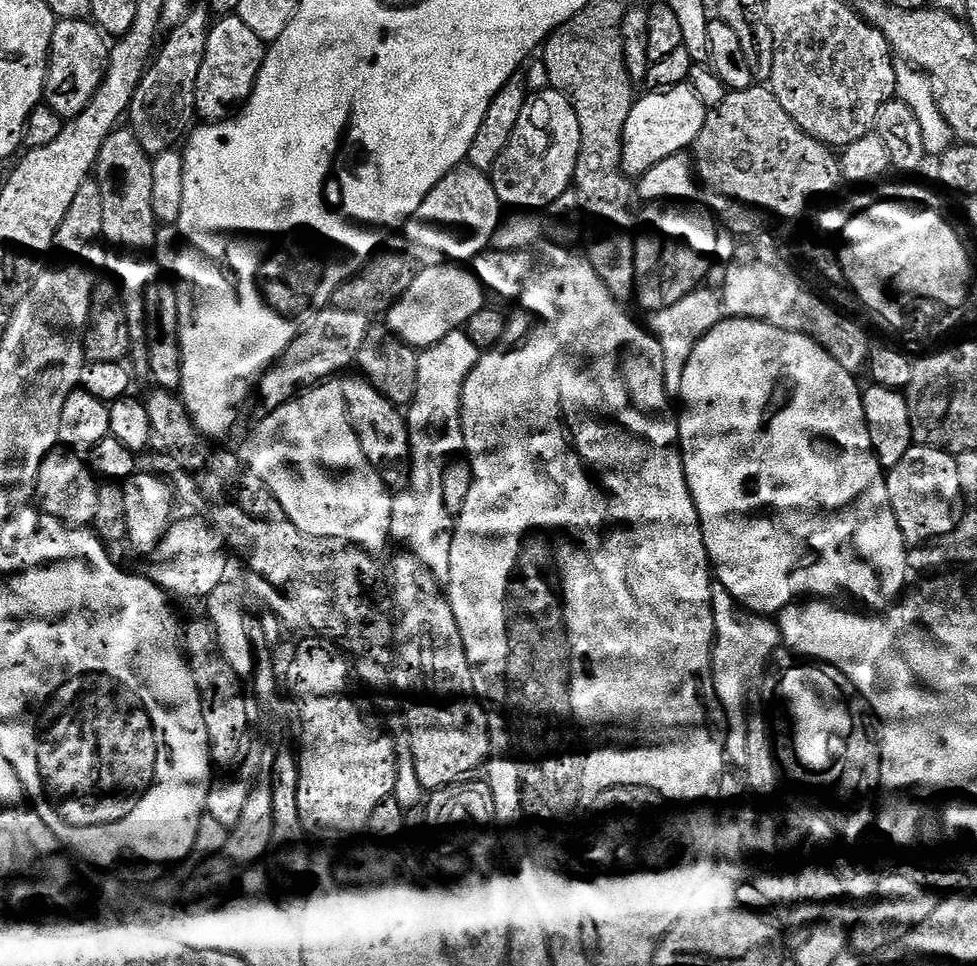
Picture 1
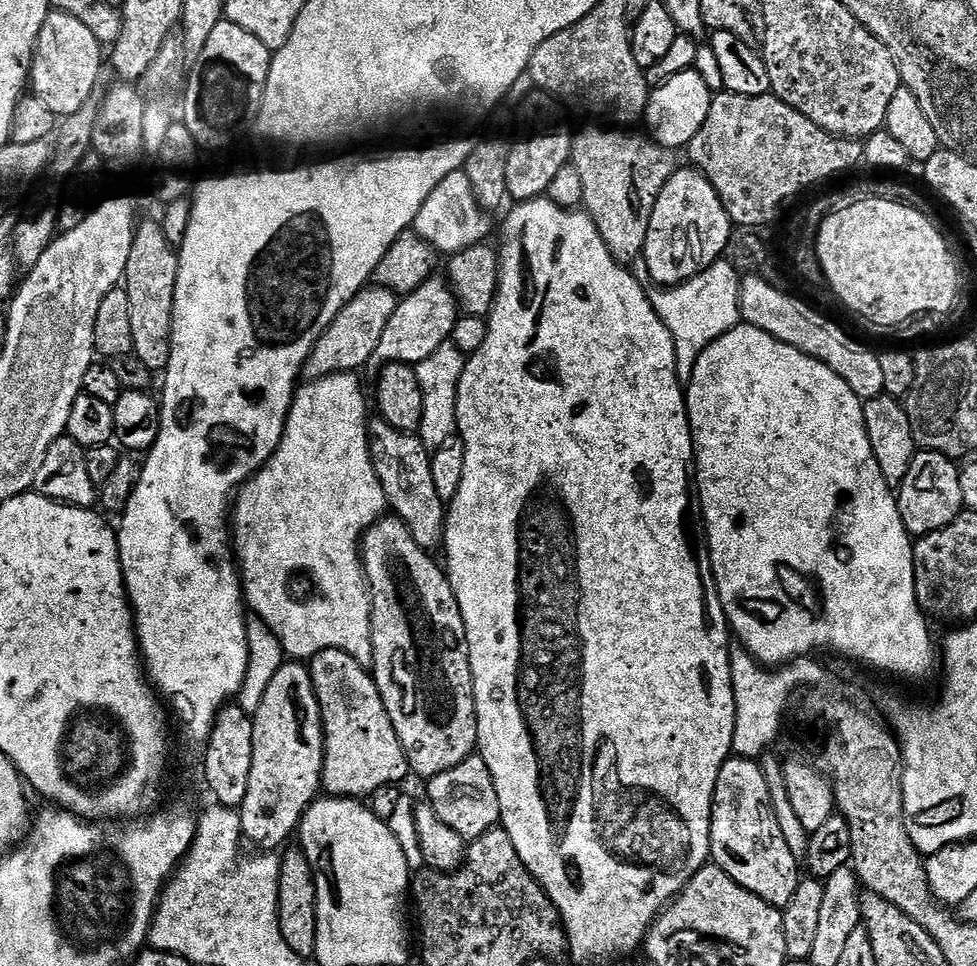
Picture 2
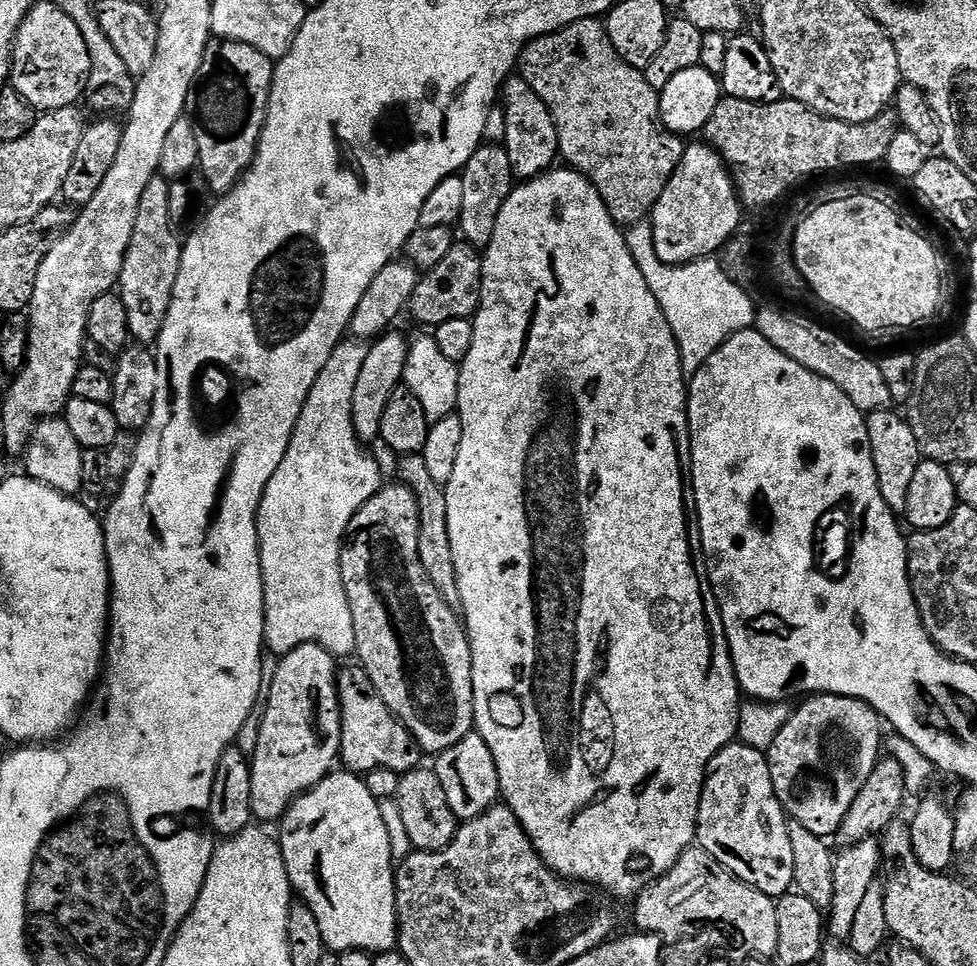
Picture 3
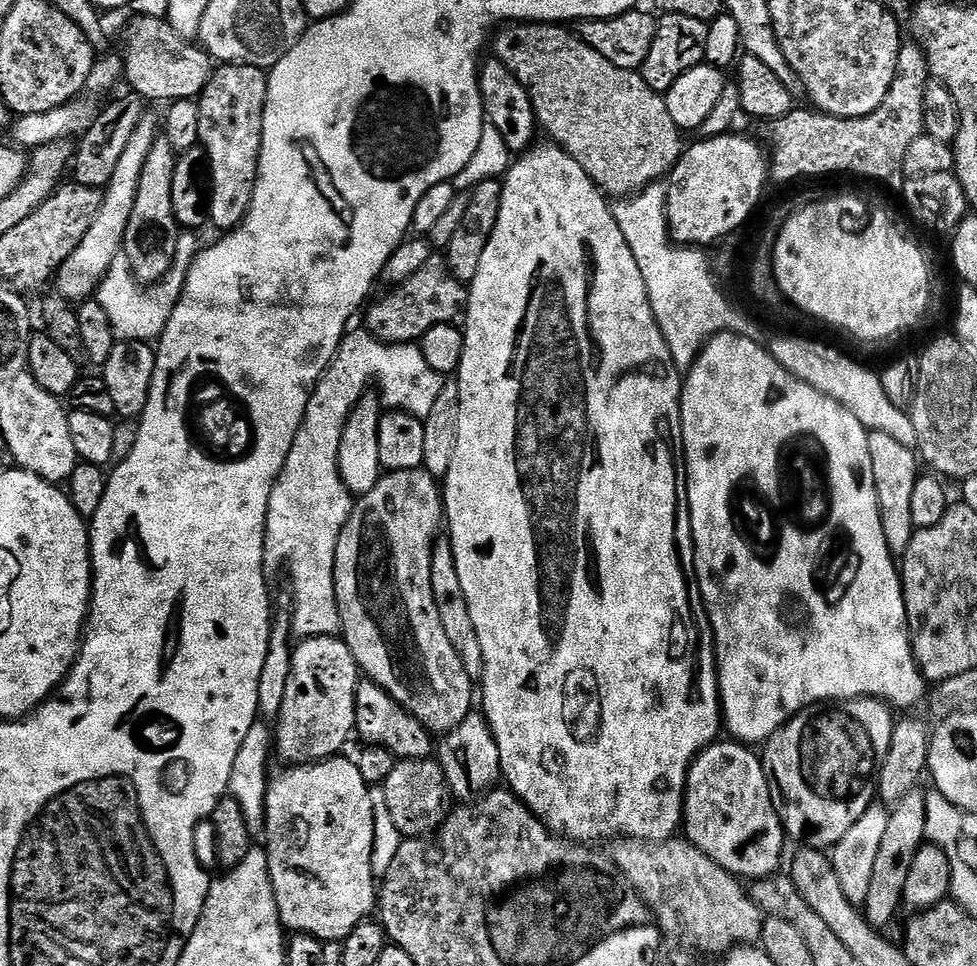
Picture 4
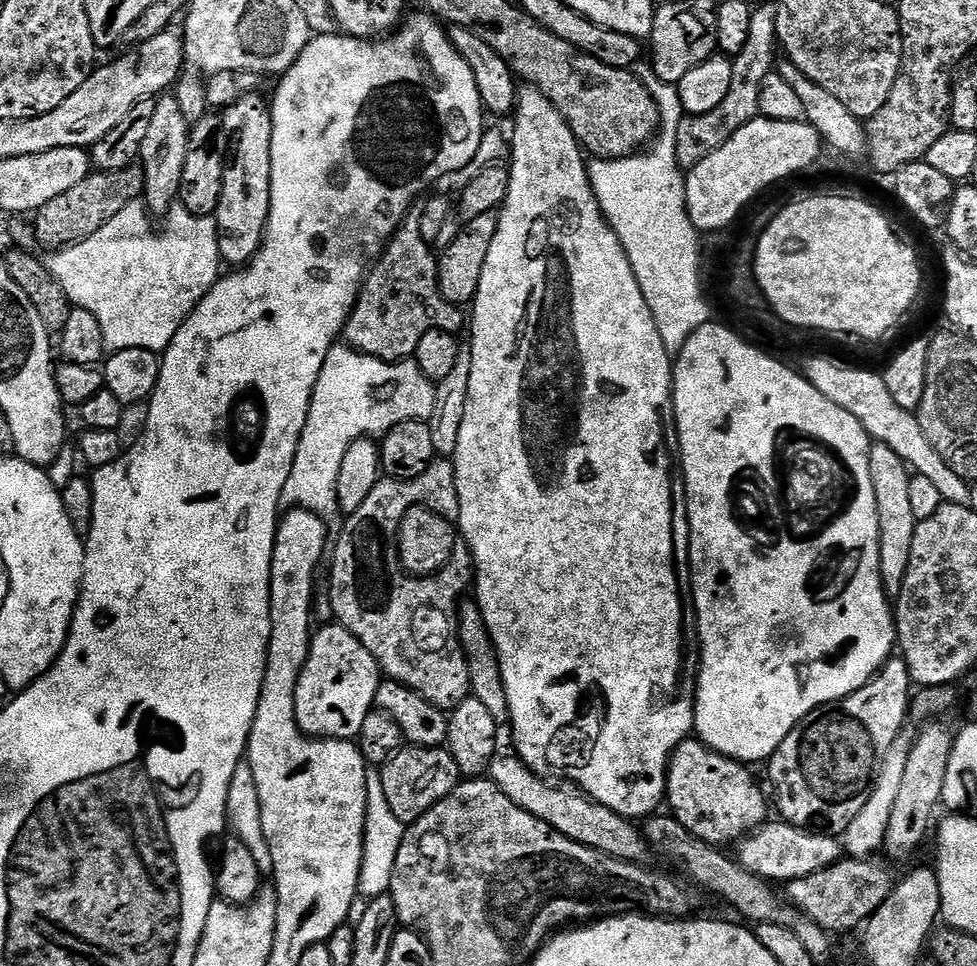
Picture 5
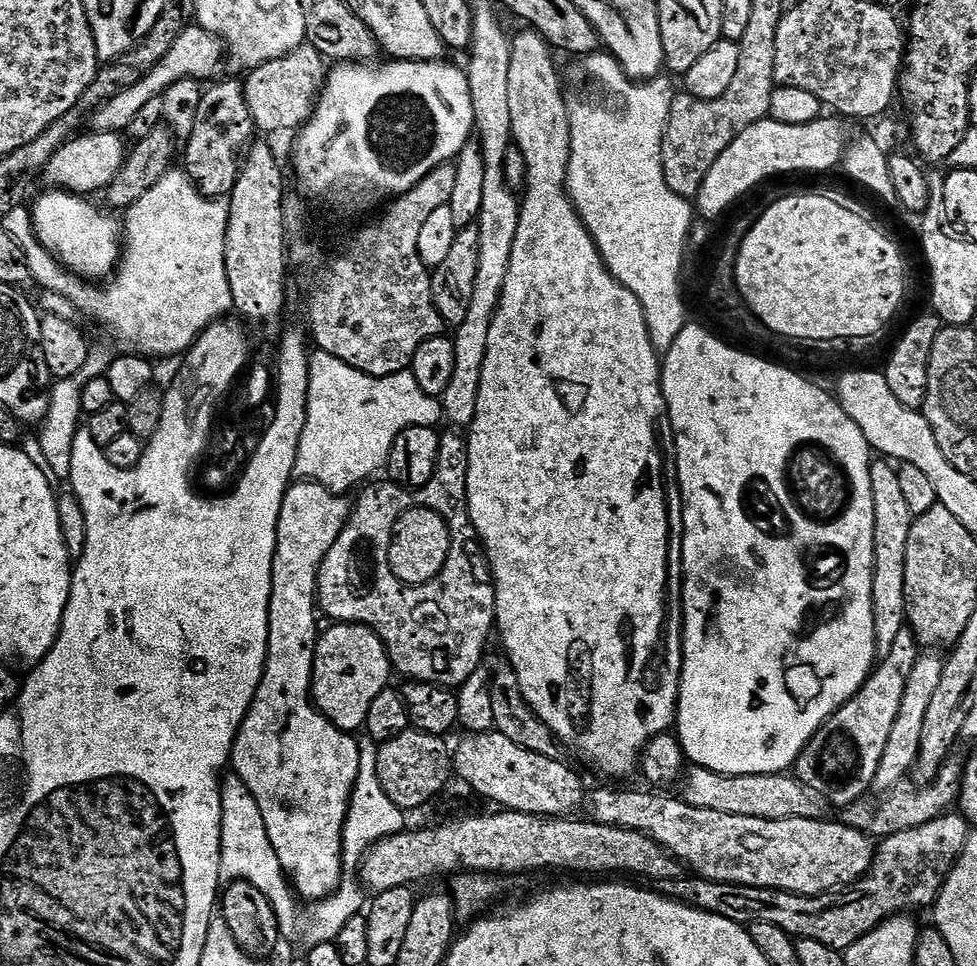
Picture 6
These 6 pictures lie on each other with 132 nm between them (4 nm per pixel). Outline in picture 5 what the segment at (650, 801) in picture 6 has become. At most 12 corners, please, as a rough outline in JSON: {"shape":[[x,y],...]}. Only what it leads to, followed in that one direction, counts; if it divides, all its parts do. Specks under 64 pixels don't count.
{"shape":[[783,822],[739,841],[735,859],[769,882],[842,856],[837,837]]}

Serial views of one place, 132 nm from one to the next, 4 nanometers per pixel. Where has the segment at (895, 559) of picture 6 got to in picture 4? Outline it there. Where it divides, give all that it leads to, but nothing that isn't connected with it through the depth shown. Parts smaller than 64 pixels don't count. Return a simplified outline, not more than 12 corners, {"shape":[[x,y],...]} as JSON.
{"shape":[[869,431],[870,466],[893,557],[917,527],[922,464],[910,446]]}

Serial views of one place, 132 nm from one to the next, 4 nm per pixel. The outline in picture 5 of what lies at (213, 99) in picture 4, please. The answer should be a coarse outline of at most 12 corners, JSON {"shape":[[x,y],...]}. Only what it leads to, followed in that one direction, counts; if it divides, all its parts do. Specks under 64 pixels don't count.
{"shape":[[272,110],[222,112],[236,153],[214,217],[220,259],[246,266],[270,218]]}

